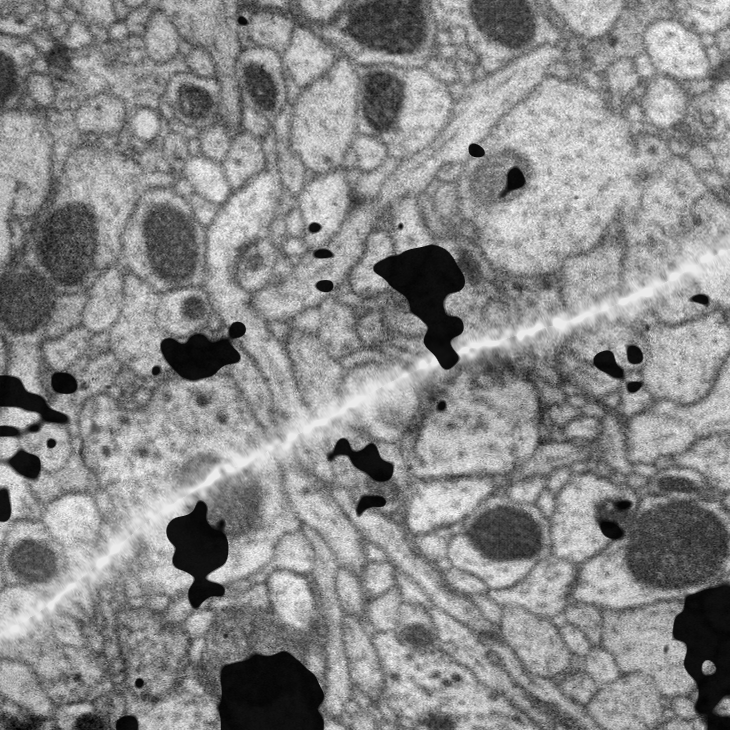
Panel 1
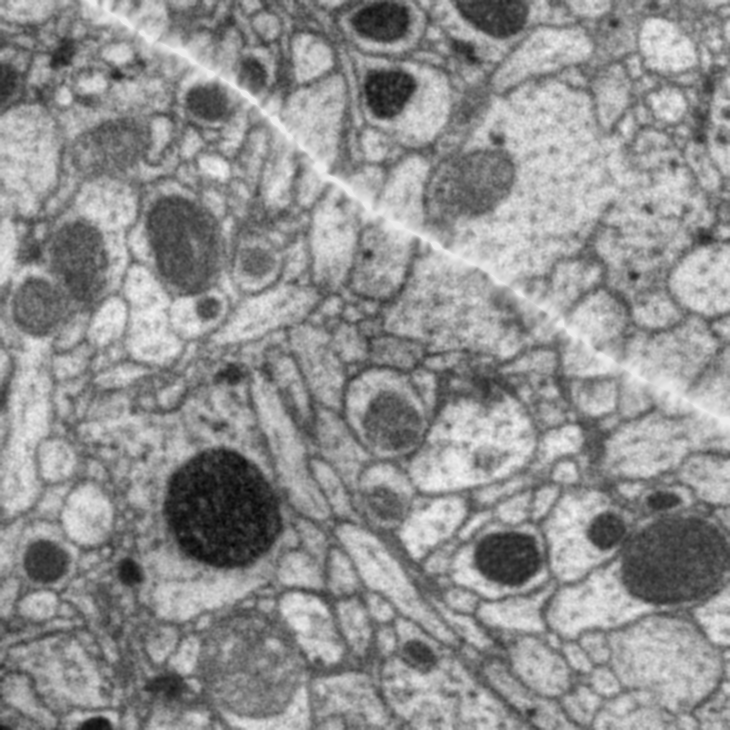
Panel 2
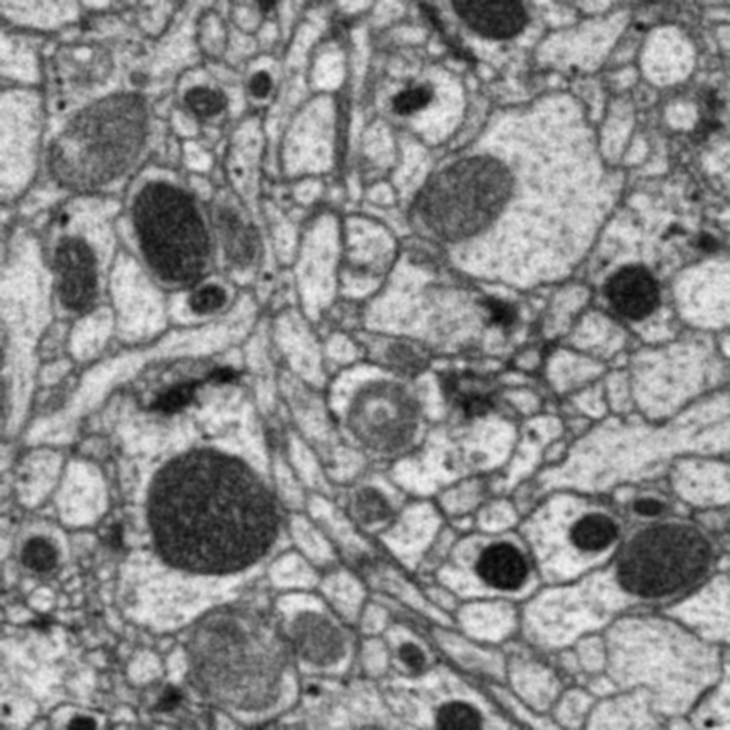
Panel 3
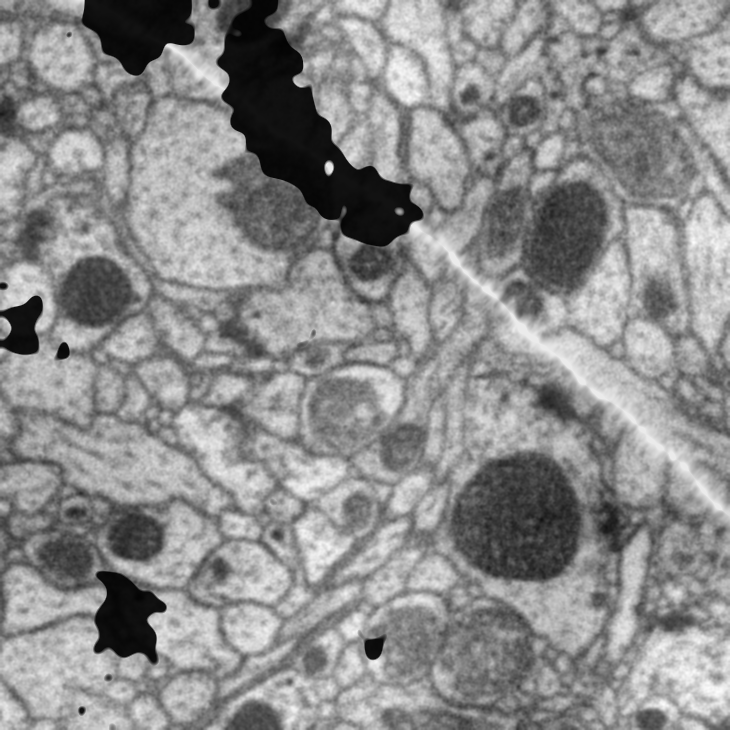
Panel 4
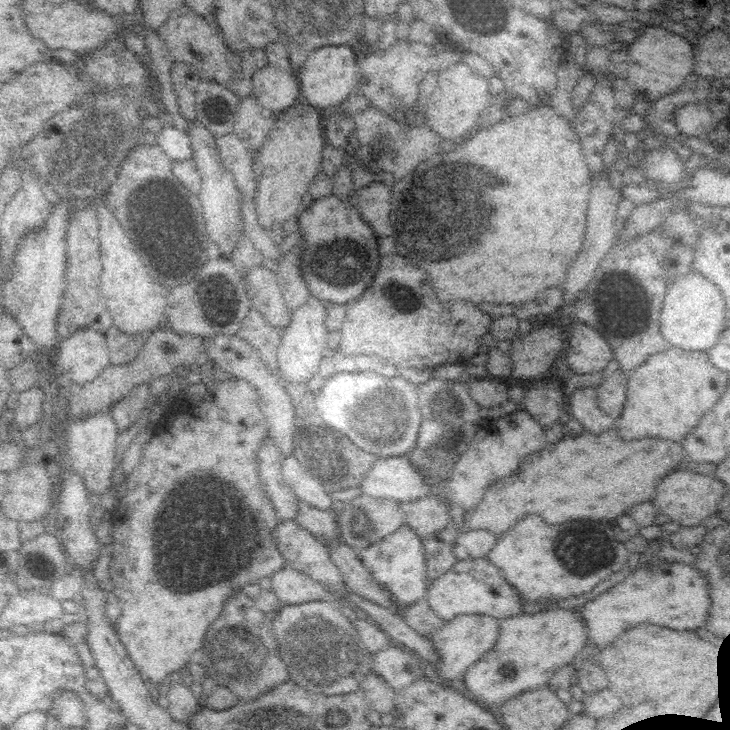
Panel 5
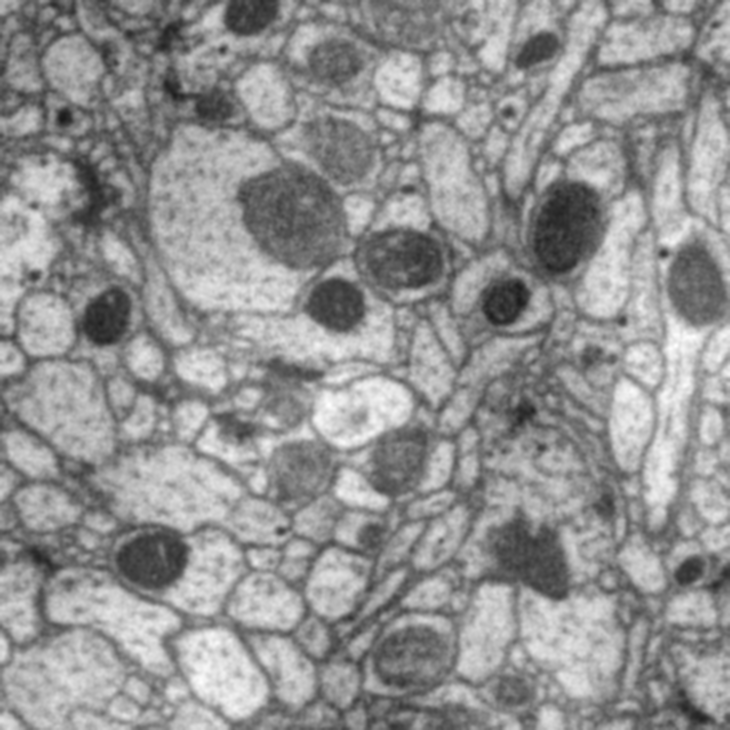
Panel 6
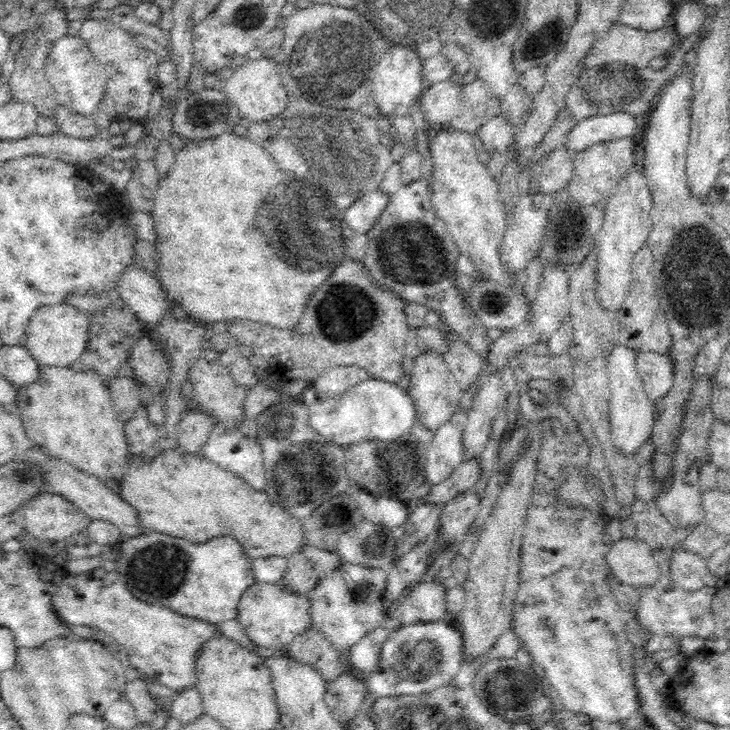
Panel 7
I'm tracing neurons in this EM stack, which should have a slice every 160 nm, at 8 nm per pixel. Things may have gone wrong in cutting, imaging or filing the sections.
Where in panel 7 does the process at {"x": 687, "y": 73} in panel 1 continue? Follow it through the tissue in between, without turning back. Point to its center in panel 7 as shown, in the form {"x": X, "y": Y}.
{"x": 78, "y": 80}

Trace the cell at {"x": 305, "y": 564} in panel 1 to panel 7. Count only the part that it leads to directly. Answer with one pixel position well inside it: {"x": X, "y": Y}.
{"x": 426, "y": 603}

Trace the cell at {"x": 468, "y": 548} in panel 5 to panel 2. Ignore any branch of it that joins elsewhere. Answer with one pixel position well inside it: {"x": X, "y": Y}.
{"x": 514, "y": 509}

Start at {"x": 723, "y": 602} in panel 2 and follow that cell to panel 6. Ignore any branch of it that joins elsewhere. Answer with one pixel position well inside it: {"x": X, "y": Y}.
{"x": 78, "y": 595}

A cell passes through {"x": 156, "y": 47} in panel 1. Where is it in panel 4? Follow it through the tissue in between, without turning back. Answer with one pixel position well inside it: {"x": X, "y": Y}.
{"x": 576, "y": 7}

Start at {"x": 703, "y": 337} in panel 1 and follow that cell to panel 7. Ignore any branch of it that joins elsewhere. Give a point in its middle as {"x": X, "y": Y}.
{"x": 68, "y": 415}

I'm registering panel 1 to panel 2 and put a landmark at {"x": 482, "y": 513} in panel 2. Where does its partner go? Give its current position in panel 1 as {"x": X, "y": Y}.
{"x": 479, "y": 505}

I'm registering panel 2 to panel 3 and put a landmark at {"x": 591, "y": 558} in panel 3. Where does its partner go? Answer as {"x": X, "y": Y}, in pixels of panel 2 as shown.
{"x": 599, "y": 563}

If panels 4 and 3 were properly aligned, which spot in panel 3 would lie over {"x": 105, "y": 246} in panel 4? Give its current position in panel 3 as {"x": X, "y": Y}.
{"x": 619, "y": 250}

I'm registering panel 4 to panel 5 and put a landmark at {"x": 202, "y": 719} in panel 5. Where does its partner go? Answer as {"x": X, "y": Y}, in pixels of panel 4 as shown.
{"x": 522, "y": 715}

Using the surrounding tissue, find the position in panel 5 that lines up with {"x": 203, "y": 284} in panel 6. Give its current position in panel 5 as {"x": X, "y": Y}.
{"x": 526, "y": 284}

